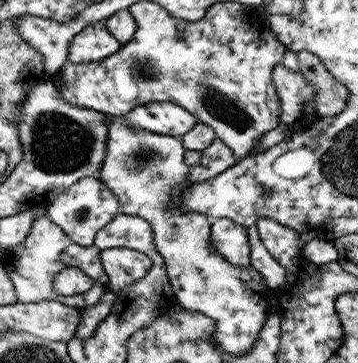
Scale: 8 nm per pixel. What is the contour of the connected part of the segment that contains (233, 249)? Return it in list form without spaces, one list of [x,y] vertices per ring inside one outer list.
[[[231,219],[213,220],[213,247],[237,268],[249,268],[250,236],[247,228]]]

